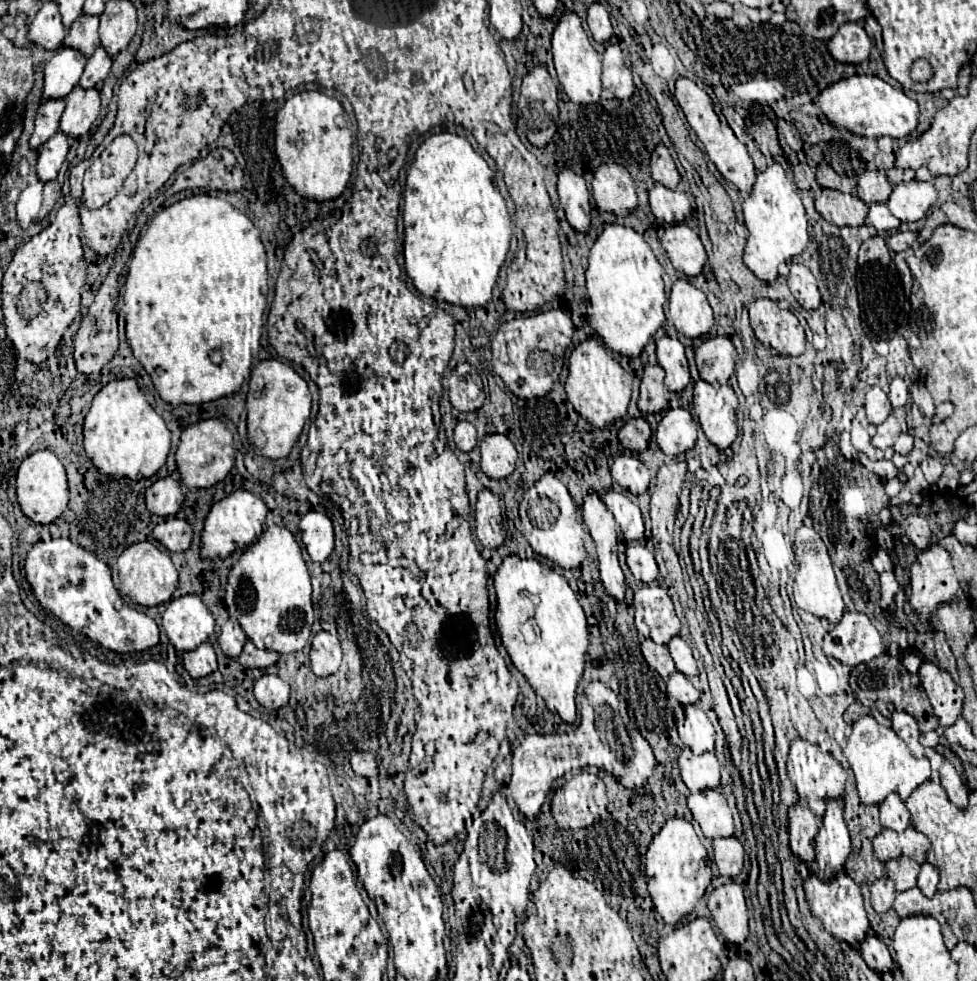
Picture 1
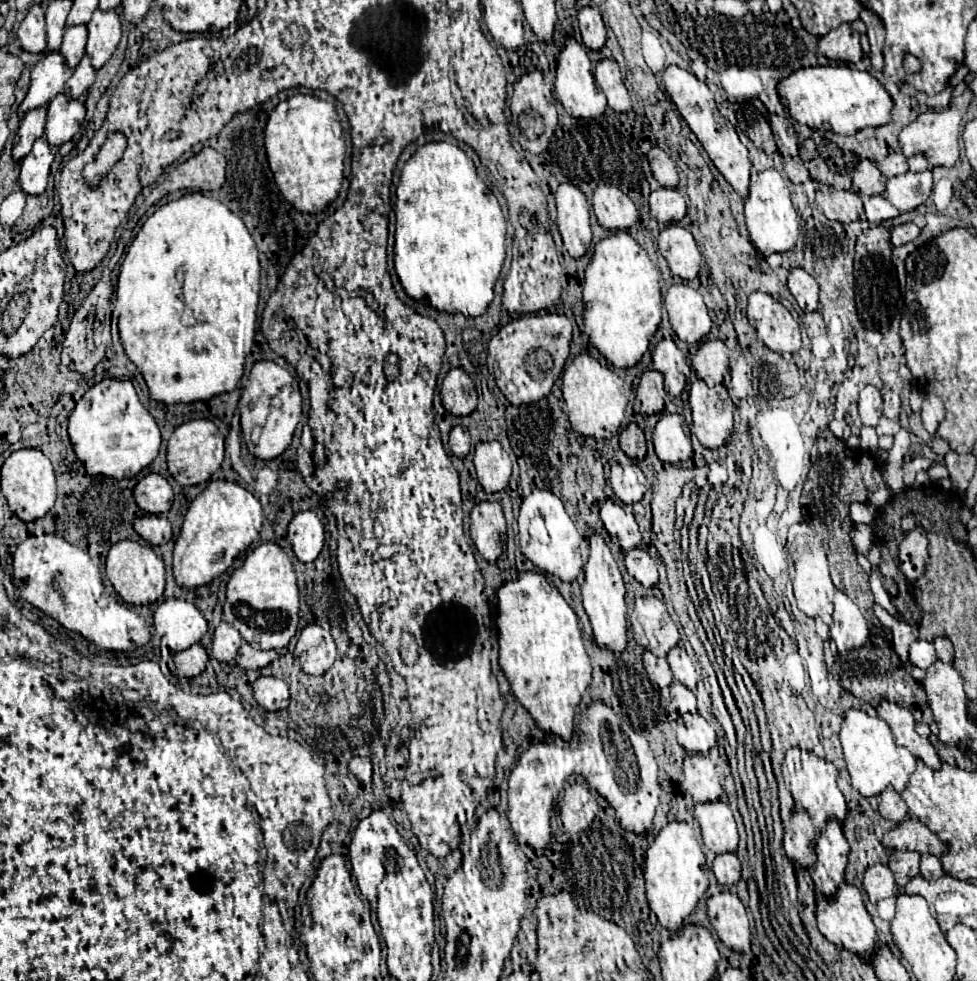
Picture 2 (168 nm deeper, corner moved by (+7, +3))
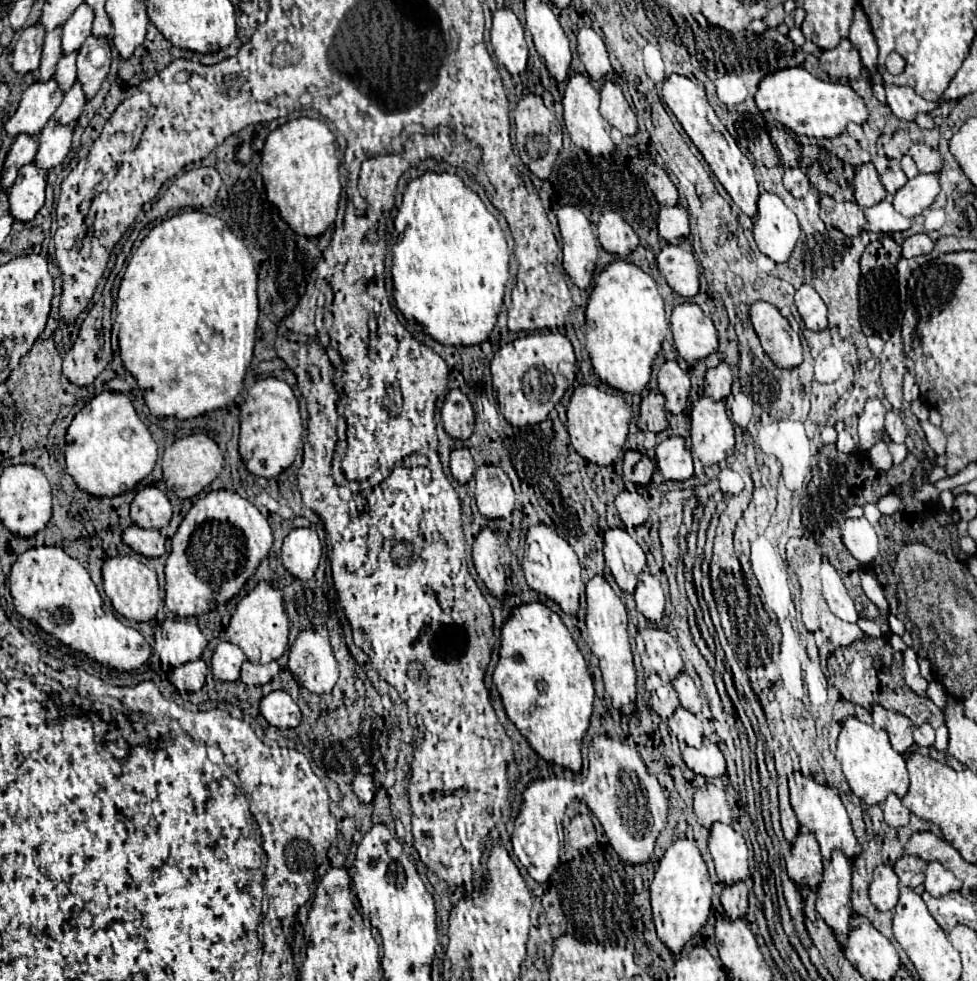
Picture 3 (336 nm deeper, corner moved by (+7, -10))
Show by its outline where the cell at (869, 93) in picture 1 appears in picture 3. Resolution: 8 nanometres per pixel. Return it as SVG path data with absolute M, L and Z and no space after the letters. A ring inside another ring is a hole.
M801 67L783 69L773 75L767 75L759 85L755 103L761 109L767 124L772 124L773 113L773 117L787 129L795 131L797 135L807 135L815 139L839 137L847 131L849 121L863 125L869 117L863 97L859 97L859 93L855 93L849 85L821 81Z

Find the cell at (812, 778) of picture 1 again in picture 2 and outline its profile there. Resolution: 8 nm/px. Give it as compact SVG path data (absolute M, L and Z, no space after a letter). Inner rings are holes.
M791 748L783 760L783 778L793 794L793 800L807 810L807 814L811 816L811 820L817 828L823 828L825 822L829 822L833 818L839 822L845 820L847 804L845 804L841 790L837 788L837 768L833 764L825 762L823 758L817 758L813 752L803 752L799 748Z

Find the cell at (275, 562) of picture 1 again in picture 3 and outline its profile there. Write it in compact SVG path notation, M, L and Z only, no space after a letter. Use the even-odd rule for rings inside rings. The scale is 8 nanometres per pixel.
M259 581L239 603L227 627L227 641L235 643L251 663L271 663L283 655L289 637L289 619L285 613L283 589L269 581Z

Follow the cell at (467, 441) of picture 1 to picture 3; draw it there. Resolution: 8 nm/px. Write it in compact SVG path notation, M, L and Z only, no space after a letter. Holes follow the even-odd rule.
M467 447L453 449L451 451L451 473L453 473L453 477L461 485L465 485L473 477L473 471L475 471L475 463L473 463L469 449Z

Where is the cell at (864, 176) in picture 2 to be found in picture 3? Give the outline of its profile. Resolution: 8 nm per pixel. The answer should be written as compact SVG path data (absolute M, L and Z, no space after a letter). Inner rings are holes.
M865 163L857 169L855 181L853 181L853 191L855 191L855 201L861 209L873 207L875 203L883 201L887 197L887 191L883 189L877 171L871 163Z

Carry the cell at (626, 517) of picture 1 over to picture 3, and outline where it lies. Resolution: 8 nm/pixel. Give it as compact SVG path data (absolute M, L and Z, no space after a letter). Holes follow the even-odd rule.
M625 529L605 531L605 563L613 573L615 583L633 593L637 585L637 575L645 569L645 553L639 543Z

